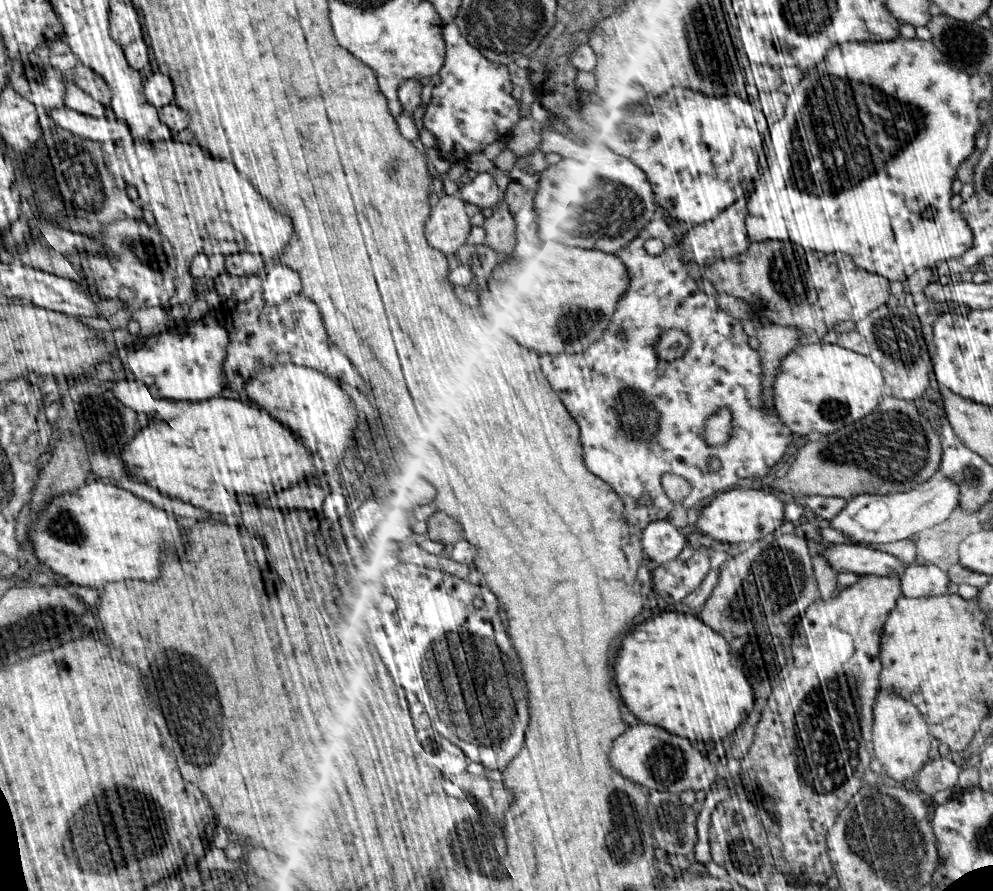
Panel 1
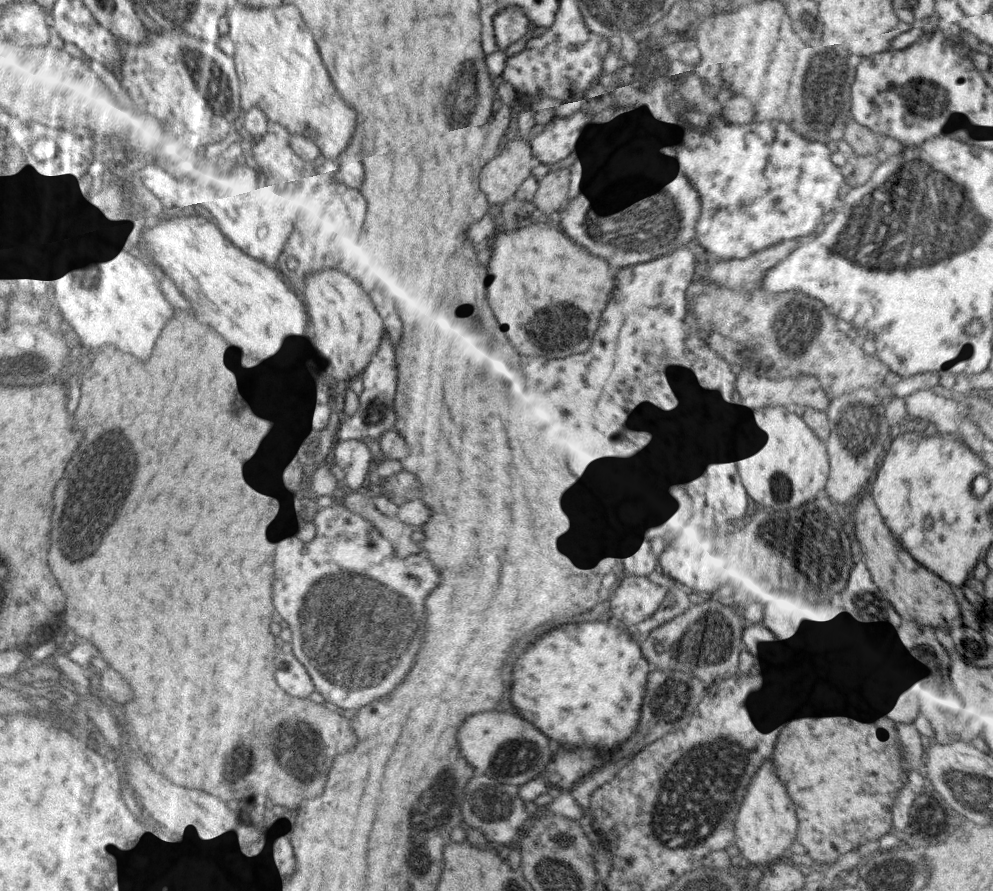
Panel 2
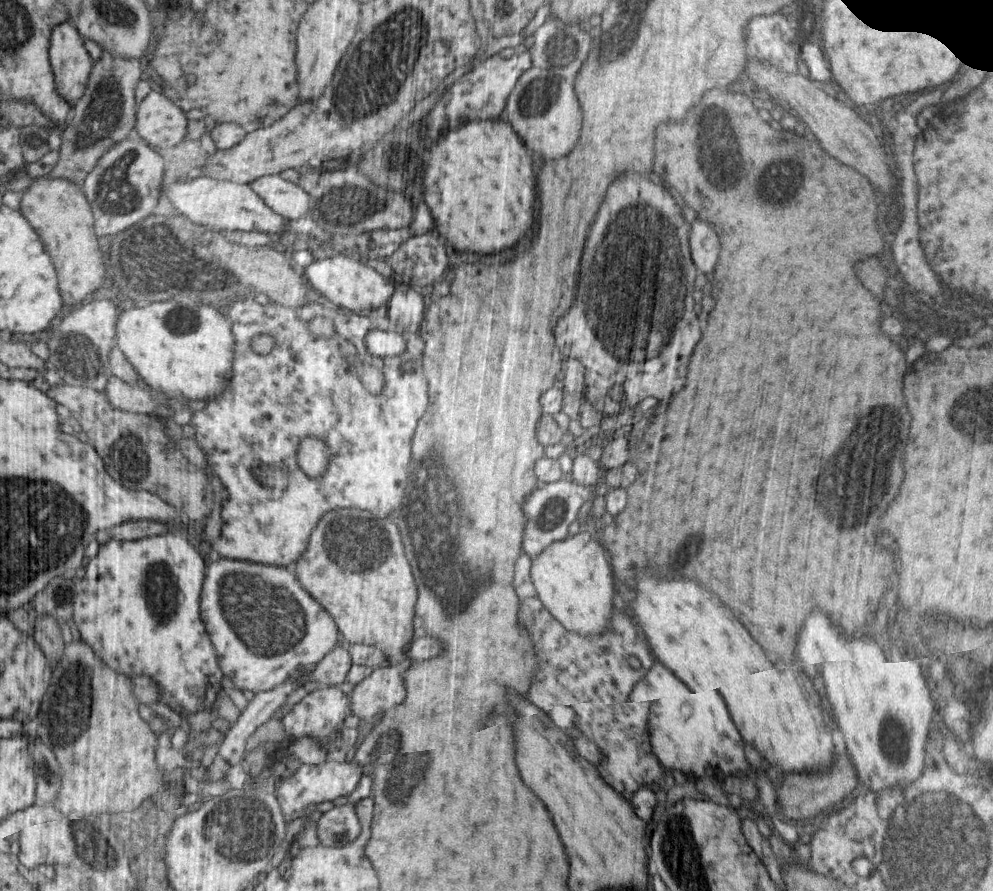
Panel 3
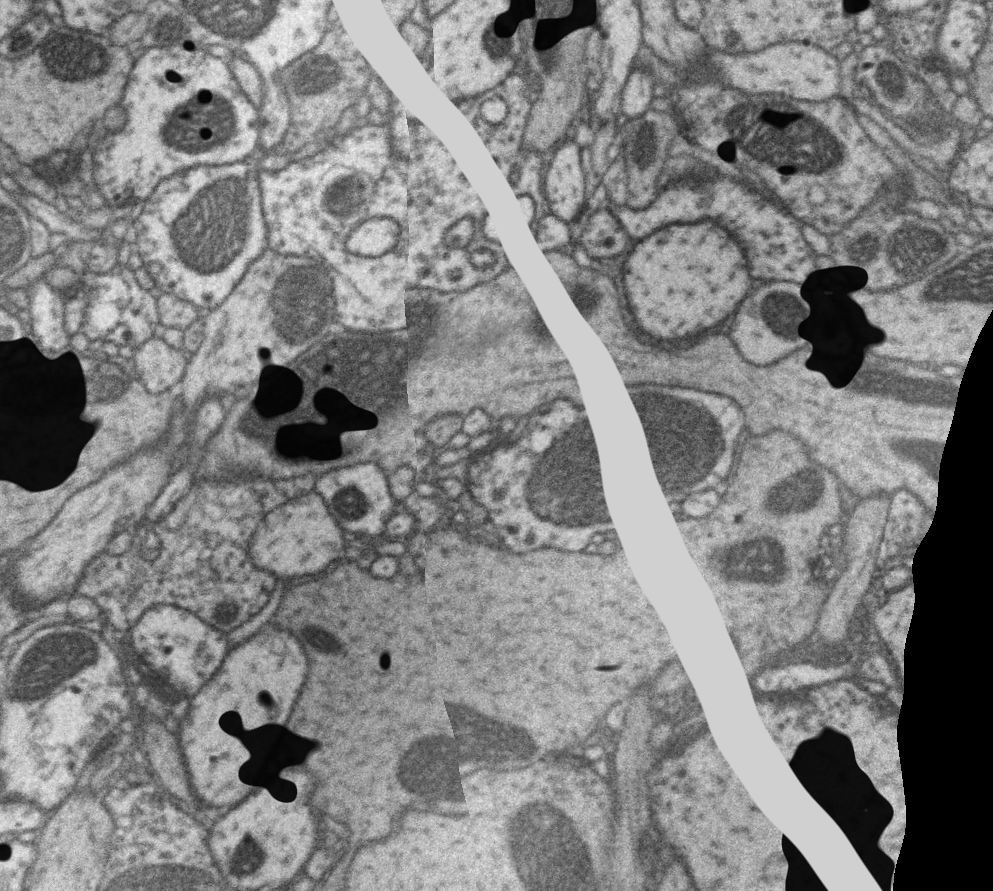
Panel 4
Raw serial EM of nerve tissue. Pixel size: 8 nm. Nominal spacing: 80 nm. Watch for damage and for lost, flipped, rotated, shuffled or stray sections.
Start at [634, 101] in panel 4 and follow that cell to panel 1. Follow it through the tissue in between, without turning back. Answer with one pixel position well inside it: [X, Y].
[864, 561]

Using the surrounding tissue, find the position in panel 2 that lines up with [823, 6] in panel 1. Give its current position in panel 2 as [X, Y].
[942, 101]

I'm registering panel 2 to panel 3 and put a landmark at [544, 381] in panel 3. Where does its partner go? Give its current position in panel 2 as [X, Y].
[443, 530]

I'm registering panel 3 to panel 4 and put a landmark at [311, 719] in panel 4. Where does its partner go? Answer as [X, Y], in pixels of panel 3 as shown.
[753, 606]

